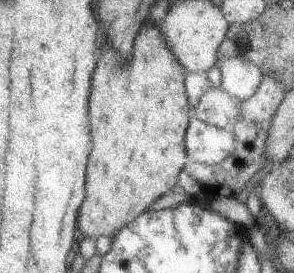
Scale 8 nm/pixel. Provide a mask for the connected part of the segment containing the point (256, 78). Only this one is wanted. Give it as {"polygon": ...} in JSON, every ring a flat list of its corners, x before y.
{"polygon":[[241,55,218,59,217,67,222,76,219,88,238,101,248,99,262,81,263,76,259,68]]}

